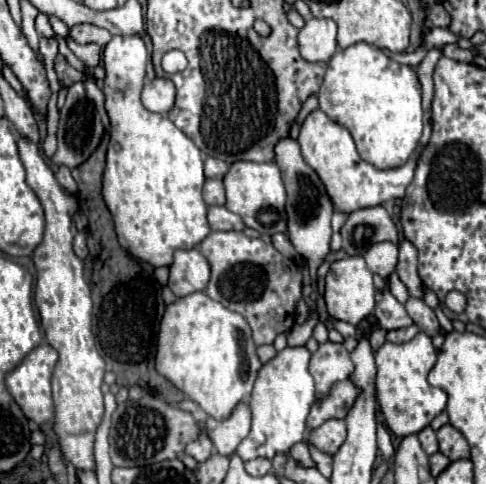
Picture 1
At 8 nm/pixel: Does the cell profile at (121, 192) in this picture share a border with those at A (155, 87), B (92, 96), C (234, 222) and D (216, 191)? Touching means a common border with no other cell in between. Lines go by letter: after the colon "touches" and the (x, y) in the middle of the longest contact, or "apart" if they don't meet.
A: touches (143, 103)
B: touches (105, 109)
C: touches (207, 219)
D: touches (202, 194)

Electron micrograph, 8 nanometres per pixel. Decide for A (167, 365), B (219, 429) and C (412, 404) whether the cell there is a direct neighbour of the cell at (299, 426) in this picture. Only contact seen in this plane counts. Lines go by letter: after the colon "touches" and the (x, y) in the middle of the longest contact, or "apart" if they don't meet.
A: touches (255, 382)
B: touches (250, 426)
C: apart

